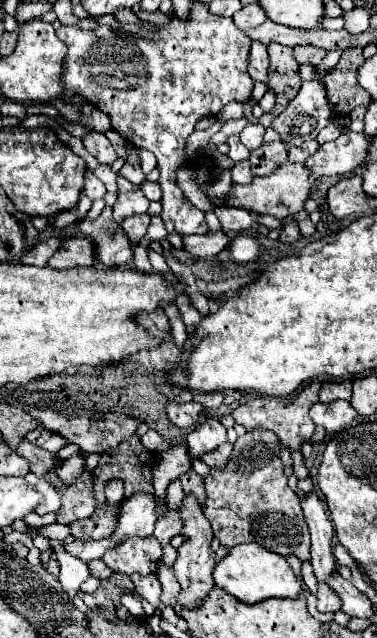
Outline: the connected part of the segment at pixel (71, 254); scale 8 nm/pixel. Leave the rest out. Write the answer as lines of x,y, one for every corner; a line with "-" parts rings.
68,237
64,245
50,257
52,269
92,267
96,261
96,247
88,237

